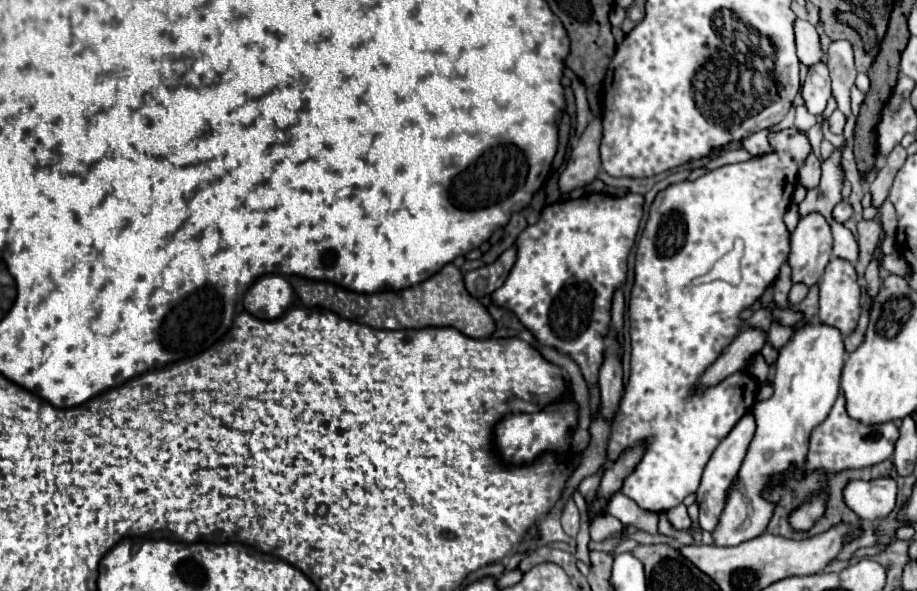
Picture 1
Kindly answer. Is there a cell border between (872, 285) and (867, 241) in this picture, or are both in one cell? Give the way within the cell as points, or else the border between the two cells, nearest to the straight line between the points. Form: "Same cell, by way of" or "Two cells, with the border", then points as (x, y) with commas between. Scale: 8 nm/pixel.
Two cells, with the border (863, 285), (865, 280), (866, 269), (868, 268), (869, 262), (873, 259), (873, 257)

